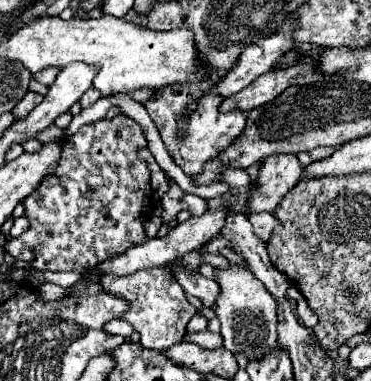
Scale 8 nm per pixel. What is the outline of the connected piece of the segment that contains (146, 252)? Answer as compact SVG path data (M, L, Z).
M219 206L215 210L207 210L203 216L191 216L187 222L177 224L167 236L163 236L163 238L151 238L151 240L147 240L141 246L129 248L123 256L115 256L115 258L107 260L107 264L99 264L97 272L99 274L113 272L117 276L127 276L127 274L133 274L133 272L145 270L145 268L167 266L167 264L171 264L171 260L175 260L175 258L179 258L179 256L183 256L187 252L193 252L193 250L205 246L209 240L213 240L221 232L221 228L225 224L225 218L227 218L227 208L223 208L223 206Z

